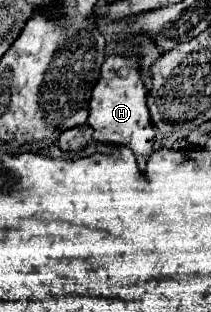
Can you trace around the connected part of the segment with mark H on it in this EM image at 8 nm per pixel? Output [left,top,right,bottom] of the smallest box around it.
[89,54,155,168]

